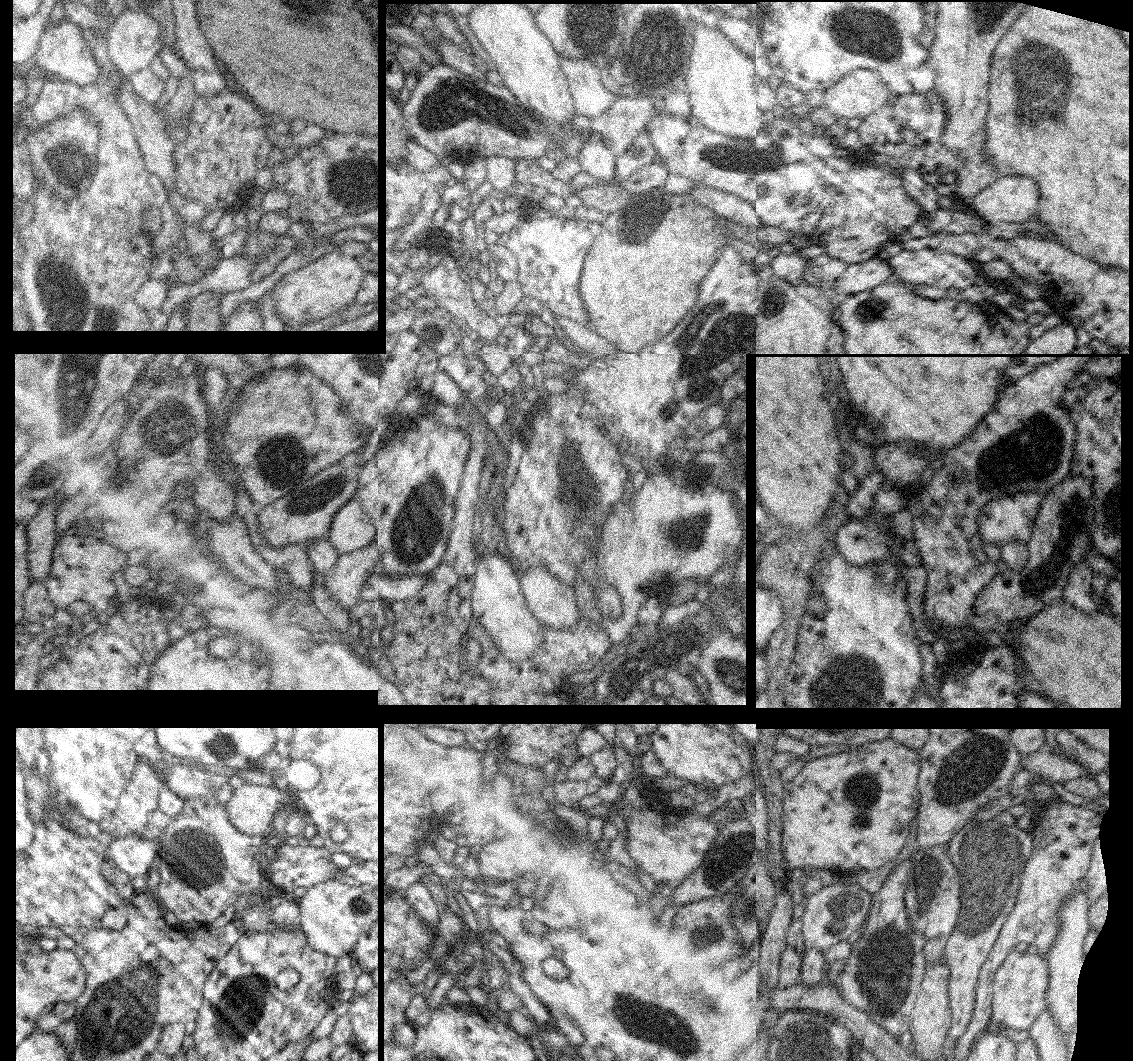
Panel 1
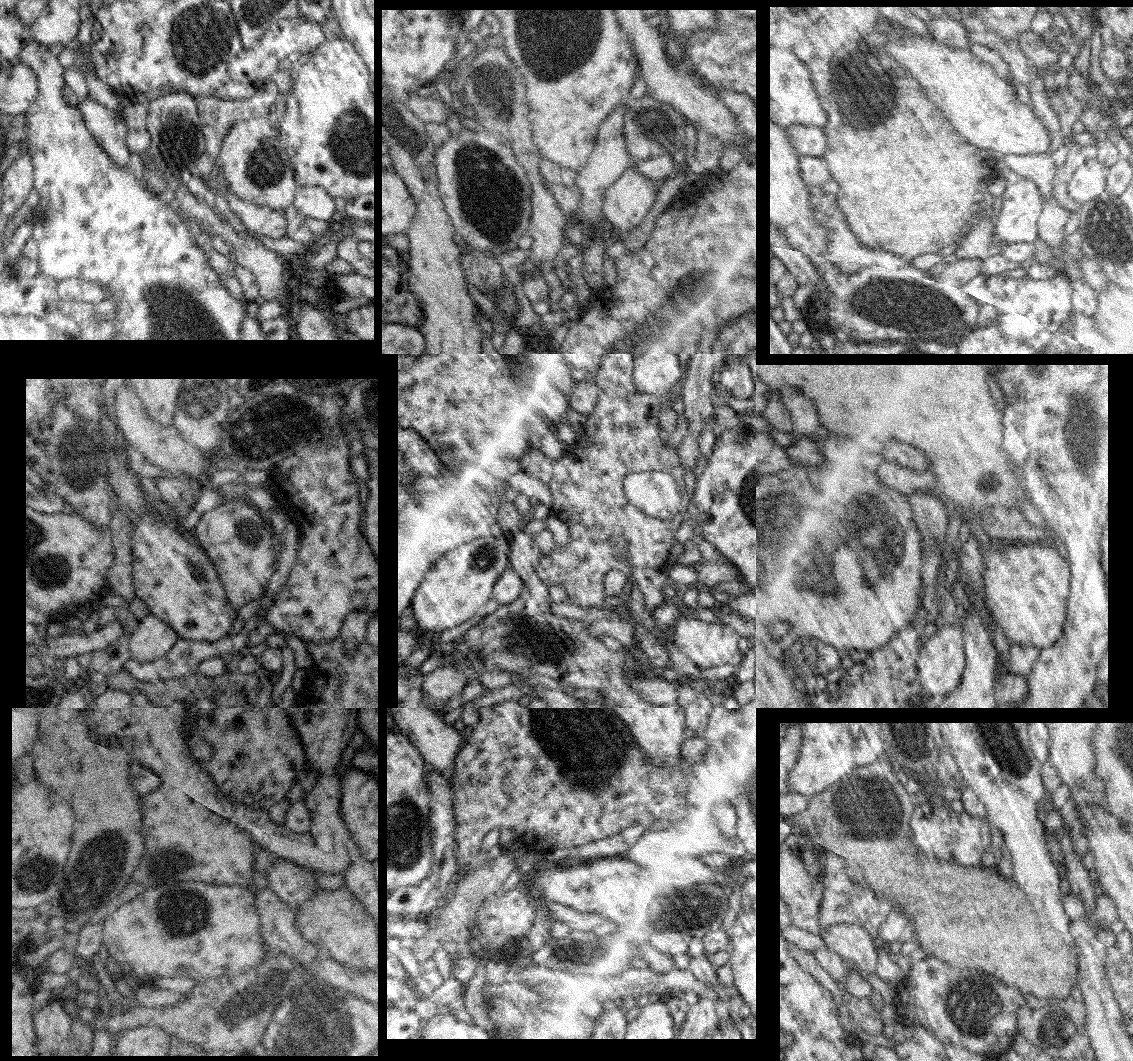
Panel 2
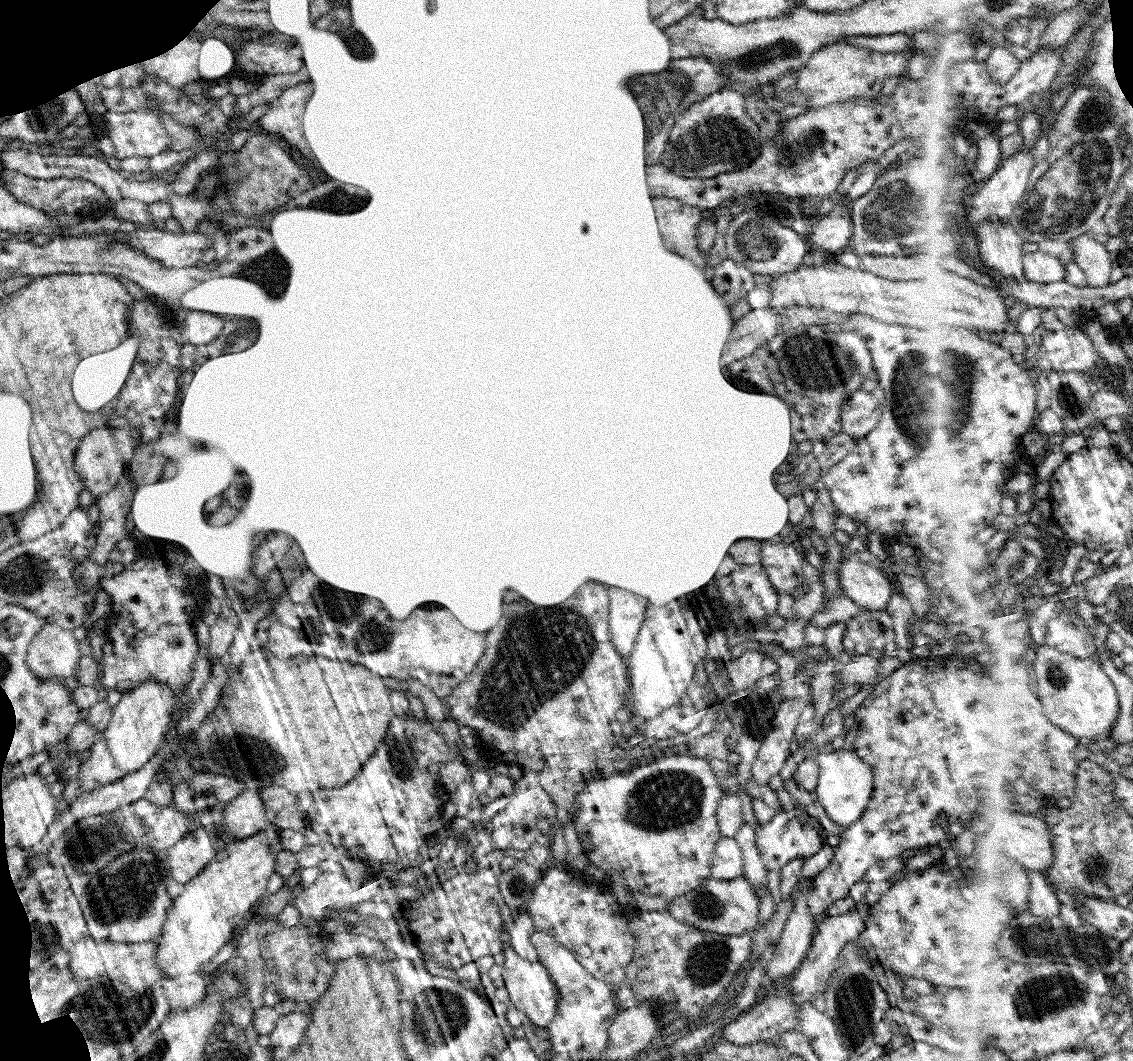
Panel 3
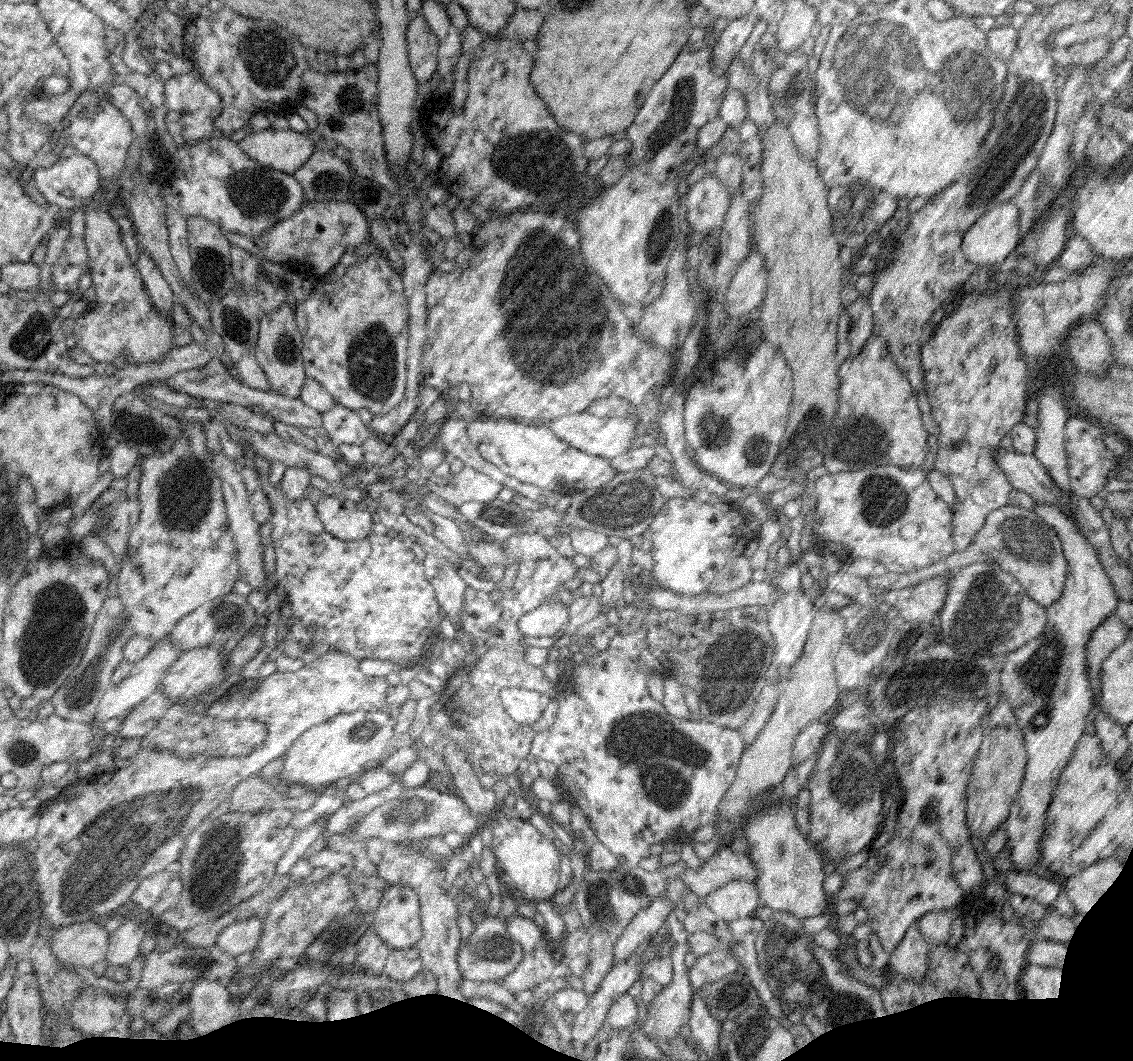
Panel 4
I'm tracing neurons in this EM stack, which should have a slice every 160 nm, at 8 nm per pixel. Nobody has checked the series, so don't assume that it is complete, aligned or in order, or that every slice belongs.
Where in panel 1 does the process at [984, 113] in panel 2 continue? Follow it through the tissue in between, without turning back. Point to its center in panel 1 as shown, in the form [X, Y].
[724, 83]

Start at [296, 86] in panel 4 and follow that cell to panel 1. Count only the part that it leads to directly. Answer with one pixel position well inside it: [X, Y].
[348, 174]

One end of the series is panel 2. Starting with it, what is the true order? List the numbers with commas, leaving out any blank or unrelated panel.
2, 4, 3, 1

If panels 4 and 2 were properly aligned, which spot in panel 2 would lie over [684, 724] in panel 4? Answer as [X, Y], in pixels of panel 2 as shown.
[49, 505]

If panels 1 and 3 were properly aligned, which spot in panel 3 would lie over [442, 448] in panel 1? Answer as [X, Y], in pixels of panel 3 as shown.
[605, 815]

